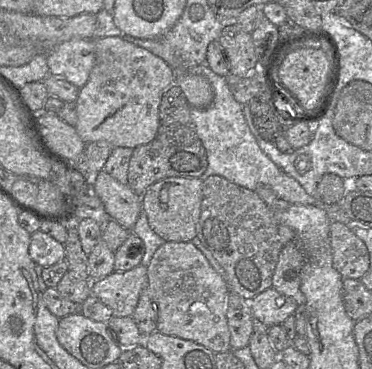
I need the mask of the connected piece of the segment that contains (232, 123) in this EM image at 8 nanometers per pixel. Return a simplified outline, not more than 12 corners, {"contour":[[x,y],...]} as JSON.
{"contour":[[206,63],[214,99],[190,118],[207,155],[219,175],[283,201],[314,205],[347,225],[339,204],[309,195],[259,147],[226,78]]}

